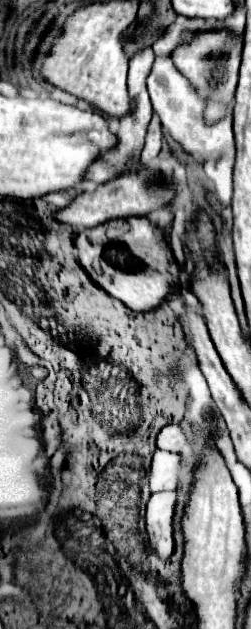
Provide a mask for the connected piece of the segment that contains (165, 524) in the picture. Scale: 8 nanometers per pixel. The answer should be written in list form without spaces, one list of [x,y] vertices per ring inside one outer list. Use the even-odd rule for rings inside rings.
[[[177,491],[153,493],[147,503],[147,533],[149,545],[159,553],[161,559],[167,559],[173,553],[173,519],[177,505]]]

